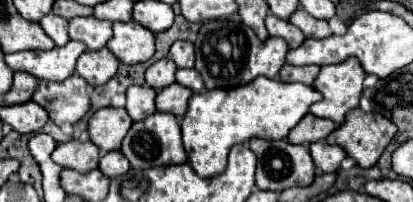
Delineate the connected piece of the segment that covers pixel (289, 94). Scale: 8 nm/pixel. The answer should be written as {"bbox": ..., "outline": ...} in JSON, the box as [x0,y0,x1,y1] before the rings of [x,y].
{"bbox":[181,76,321,178],"outline":[[[265,76],[233,90],[203,90],[189,98],[187,114],[181,120],[183,146],[189,158],[189,166],[201,176],[211,178],[225,170],[227,154],[231,146],[243,144],[251,138],[283,140],[297,126],[297,122],[309,112],[309,106],[319,102],[321,94],[313,86],[285,84]]]}

